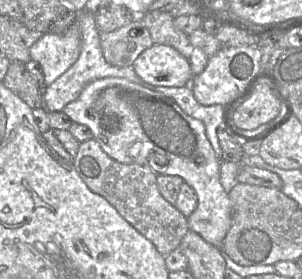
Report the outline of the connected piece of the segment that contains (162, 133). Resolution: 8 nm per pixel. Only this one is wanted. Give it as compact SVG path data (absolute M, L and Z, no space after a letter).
M106 77L89 83L83 88L79 97L68 103L62 112L73 123L88 127L101 149L113 160L123 164L147 165L148 162L149 168L157 175L182 177L198 197L196 209L187 218L189 229L221 250L232 223L232 205L228 193L220 182L220 158L215 154L206 136L202 121L187 115L171 97L118 77Z

